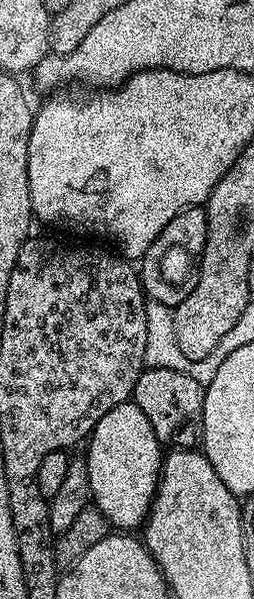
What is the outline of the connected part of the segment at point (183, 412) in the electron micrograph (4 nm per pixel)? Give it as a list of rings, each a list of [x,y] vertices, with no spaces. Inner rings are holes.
[[[171,367],[167,369],[145,368],[138,383],[134,383],[131,400],[142,407],[142,415],[150,419],[154,435],[161,446],[172,449],[196,449],[204,435],[204,390],[189,373]]]

